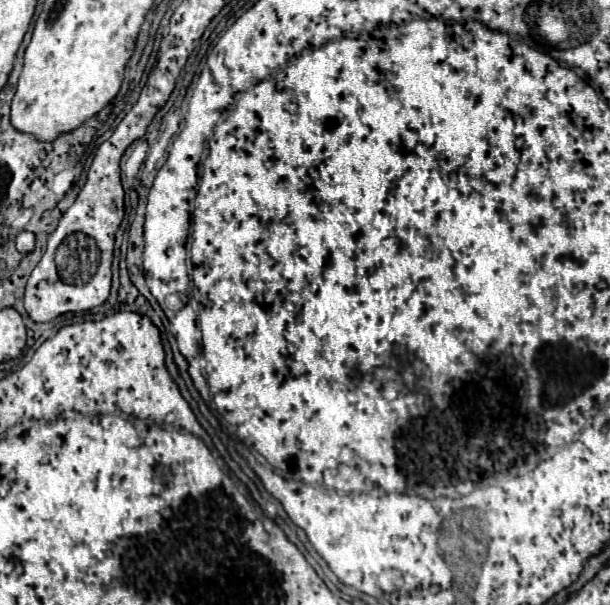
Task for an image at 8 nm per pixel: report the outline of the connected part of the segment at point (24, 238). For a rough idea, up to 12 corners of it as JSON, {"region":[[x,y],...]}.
{"region":[[20,232],[16,248],[22,254],[32,252],[36,238],[32,232]]}

